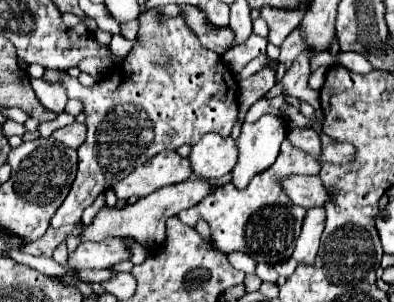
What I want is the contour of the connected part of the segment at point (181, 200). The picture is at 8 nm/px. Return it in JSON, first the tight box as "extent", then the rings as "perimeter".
{"extent":[82,178,216,246],"perimeter":[[[188,178],[180,184],[174,186],[164,186],[144,198],[140,198],[136,204],[128,204],[122,210],[116,208],[102,208],[98,212],[98,216],[94,218],[92,226],[84,226],[84,234],[82,234],[82,242],[84,240],[104,240],[108,236],[130,236],[134,238],[138,244],[142,246],[150,246],[150,244],[158,244],[162,242],[164,236],[164,224],[170,216],[176,216],[182,210],[188,210],[192,206],[196,206],[200,200],[204,200],[206,196],[210,196],[214,192],[216,186],[212,186],[208,180],[198,180],[198,178]]]}

